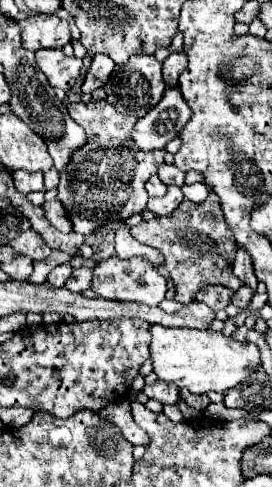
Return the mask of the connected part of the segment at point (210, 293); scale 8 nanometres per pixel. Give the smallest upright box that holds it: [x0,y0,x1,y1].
[195,285,233,311]

